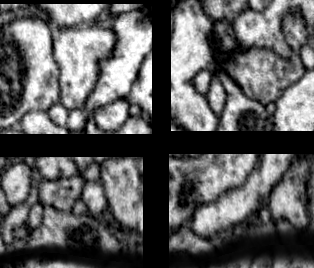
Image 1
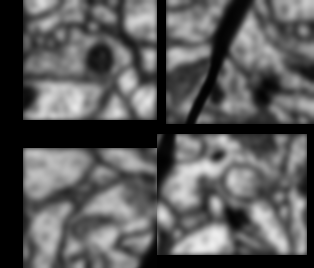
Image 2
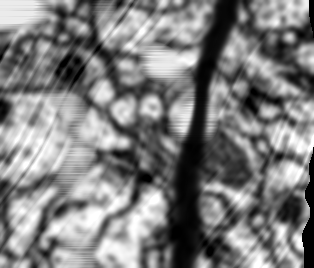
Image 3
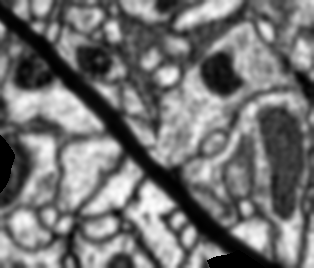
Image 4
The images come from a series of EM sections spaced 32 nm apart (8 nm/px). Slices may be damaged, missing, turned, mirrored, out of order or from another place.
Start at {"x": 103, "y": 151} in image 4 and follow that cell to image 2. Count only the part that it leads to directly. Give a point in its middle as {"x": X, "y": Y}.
{"x": 45, "y": 236}

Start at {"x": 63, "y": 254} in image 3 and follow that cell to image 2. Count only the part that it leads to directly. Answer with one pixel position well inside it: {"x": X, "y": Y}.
{"x": 121, "y": 261}

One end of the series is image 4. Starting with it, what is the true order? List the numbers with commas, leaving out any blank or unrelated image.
4, 1, 3, 2

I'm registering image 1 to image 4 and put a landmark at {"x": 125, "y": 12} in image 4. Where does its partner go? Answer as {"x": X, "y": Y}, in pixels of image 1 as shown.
{"x": 122, "y": 223}

